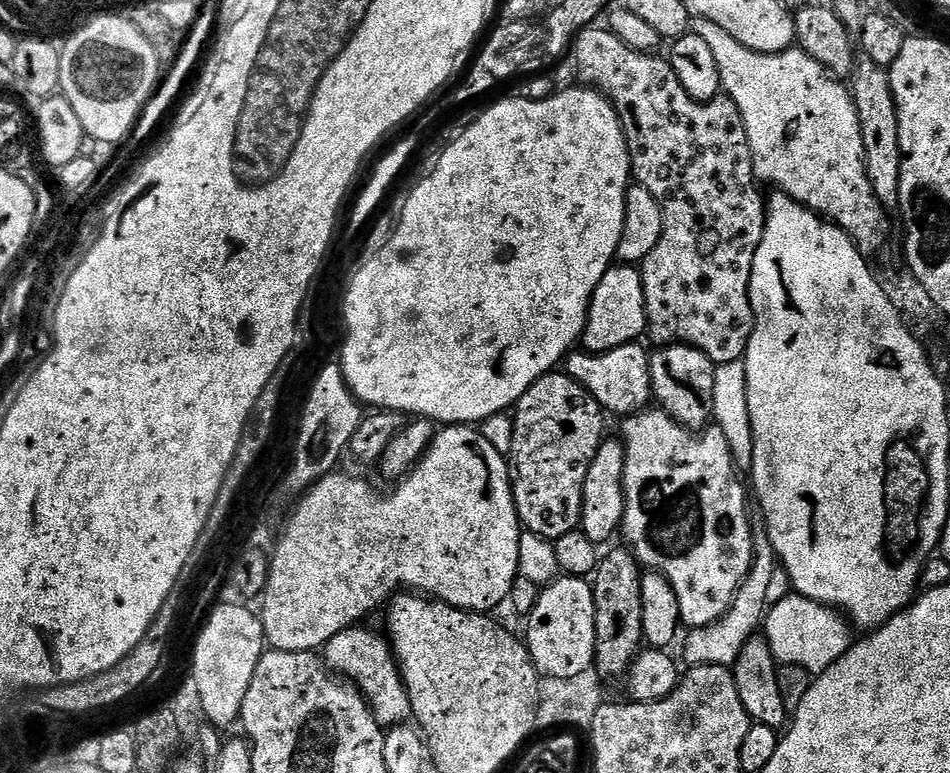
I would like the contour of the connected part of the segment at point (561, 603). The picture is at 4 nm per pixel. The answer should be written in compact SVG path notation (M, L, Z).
M561 575L540 588L534 610L526 617L528 653L541 677L574 678L593 667L595 658L595 614L592 585L579 576Z

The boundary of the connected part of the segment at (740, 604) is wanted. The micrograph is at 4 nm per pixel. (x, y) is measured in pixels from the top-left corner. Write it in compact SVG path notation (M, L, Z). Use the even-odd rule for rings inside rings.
M757 533L753 539L753 560L747 577L740 584L735 597L723 617L706 627L691 629L684 640L682 652L685 665L700 667L704 664L729 667L735 663L745 641L759 629L765 615L766 589L770 583L771 574L776 569L776 559L772 544L765 533Z

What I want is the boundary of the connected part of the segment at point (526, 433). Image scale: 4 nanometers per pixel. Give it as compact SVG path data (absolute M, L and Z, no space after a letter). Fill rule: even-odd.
M553 370L548 375L537 378L530 390L526 390L526 394L522 394L522 398L514 406L515 412L516 417L510 421L512 456L507 457L507 462L516 512L520 516L521 525L527 531L533 532L543 540L555 542L562 538L562 534L577 531L586 474L590 470L594 454L606 436L606 413L582 385L560 370Z

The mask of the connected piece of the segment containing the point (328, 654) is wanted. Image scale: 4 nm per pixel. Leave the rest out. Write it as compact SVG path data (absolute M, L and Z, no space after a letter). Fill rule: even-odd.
M353 626L334 634L322 649L322 659L331 671L349 679L359 688L374 718L381 726L405 723L412 716L408 691L400 677L400 665L396 663L389 645L384 644L364 626Z

